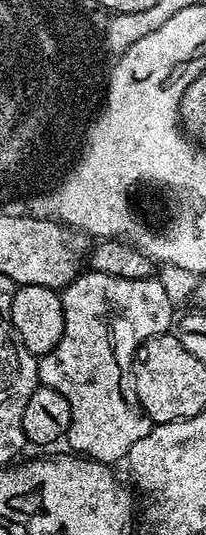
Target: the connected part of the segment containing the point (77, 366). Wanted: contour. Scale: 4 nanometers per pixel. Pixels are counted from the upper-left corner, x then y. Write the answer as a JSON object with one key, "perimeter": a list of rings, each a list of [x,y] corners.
{"perimeter":[[[83,271],[61,289],[62,309],[64,310],[64,330],[58,345],[38,360],[38,378],[45,387],[56,390],[68,398],[70,407],[70,430],[68,441],[75,453],[102,464],[113,465],[114,460],[125,461],[132,446],[140,442],[150,432],[152,421],[146,412],[139,408],[134,395],[132,368],[129,363],[121,364],[118,356],[132,358],[138,347],[148,338],[161,336],[171,331],[175,323],[174,308],[170,305],[170,292],[158,278],[137,280],[120,278],[112,274]]]}

